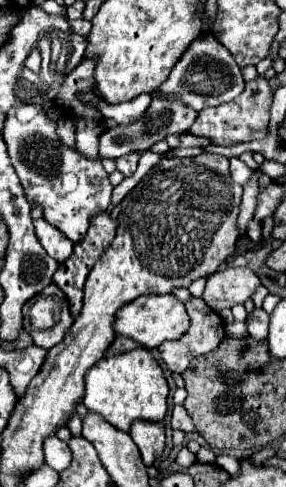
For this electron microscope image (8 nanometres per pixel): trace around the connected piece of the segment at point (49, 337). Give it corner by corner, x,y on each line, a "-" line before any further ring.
69,315
69,319
61,319
55,327
51,327
51,329
47,329
47,331
31,329
29,333
31,333
31,337
33,337
33,341
35,341
35,345
37,345
37,347
51,349
51,347
55,347
55,345
65,337
65,333
69,331
71,323
73,323
73,317

